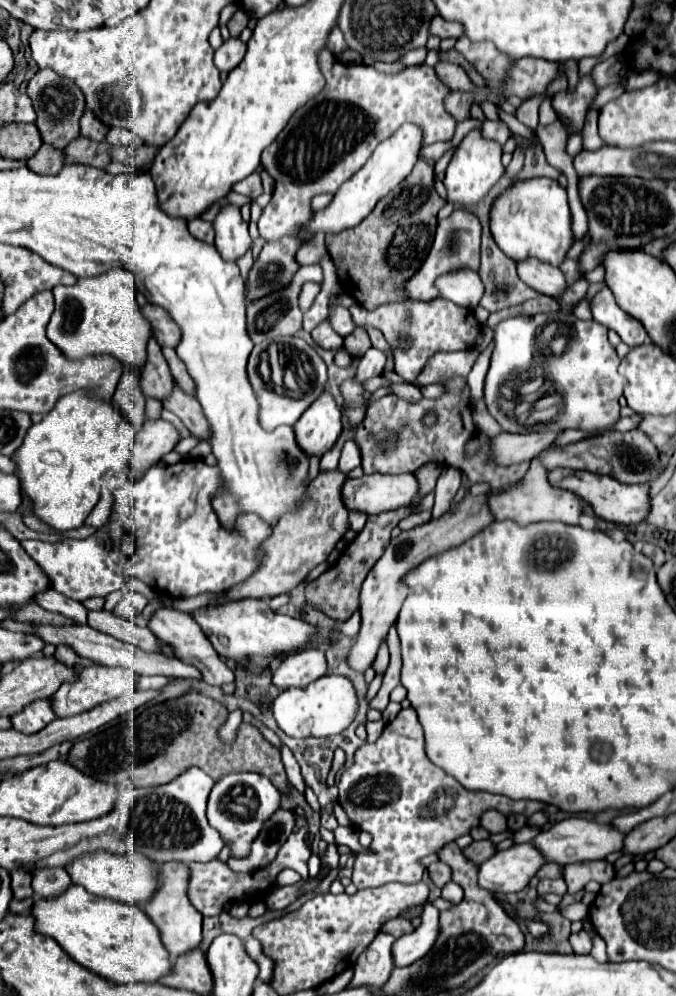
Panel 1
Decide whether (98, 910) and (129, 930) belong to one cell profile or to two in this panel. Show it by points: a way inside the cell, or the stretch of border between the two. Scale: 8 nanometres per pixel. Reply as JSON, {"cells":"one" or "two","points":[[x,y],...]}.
{"cells":"one","points":[[112,928]]}

